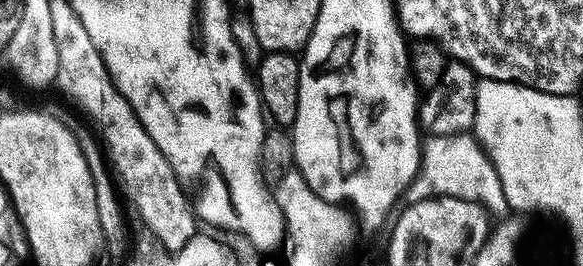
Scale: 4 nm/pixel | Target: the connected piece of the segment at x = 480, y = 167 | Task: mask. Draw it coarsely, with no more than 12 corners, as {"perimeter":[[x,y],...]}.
{"perimeter":[[428,135],[408,201],[431,196],[508,215],[501,178],[474,135]]}

